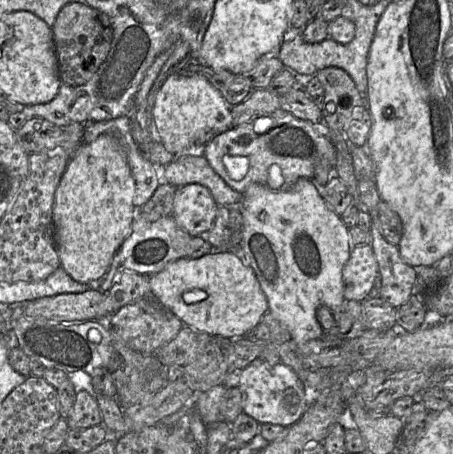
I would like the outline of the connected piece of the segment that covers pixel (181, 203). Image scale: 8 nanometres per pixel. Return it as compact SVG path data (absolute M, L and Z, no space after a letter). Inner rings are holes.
M191 183L177 187L172 216L177 225L192 237L206 237L218 207L207 187Z

